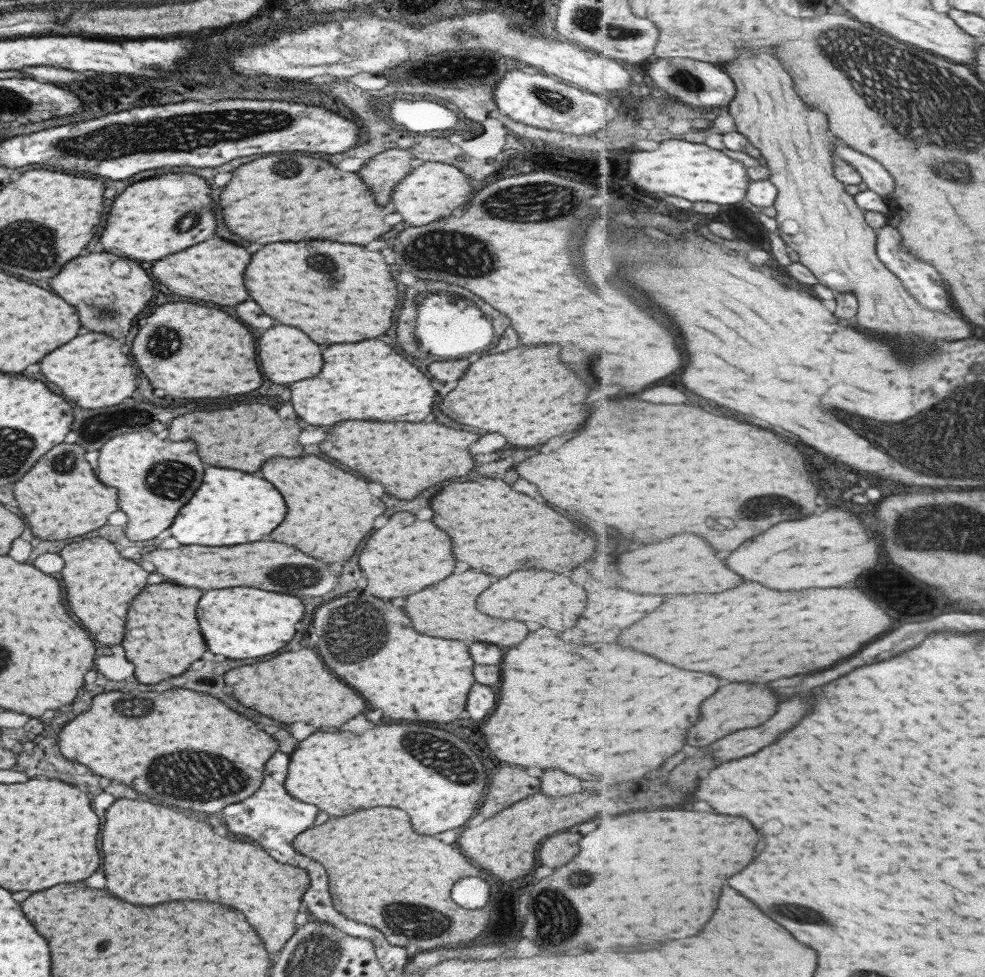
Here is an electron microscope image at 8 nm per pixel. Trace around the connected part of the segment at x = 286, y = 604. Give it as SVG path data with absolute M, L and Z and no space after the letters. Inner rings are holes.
M255 588L207 590L197 604L197 622L207 650L231 660L259 658L283 648L295 634L295 624L303 616L303 604L287 594Z

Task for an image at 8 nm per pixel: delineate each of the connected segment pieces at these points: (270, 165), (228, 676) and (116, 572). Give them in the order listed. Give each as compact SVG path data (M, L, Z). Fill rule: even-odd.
M273 154L237 166L231 172L231 180L219 192L217 204L221 208L223 224L229 228L229 232L257 244L319 240L327 236L327 240L363 246L389 230L389 226L383 222L383 208L375 206L369 190L361 184L357 174L339 172L325 160L313 160L297 154Z
M303 648L297 652L283 652L271 660L255 662L247 666L233 668L225 672L225 684L231 686L233 696L239 704L265 714L283 724L307 722L315 728L345 724L349 718L363 712L365 702L345 684L341 684L333 674L325 670L317 654ZM325 720L325 722L319 722Z
M99 537L67 544L59 551L59 556L63 558L61 582L67 606L81 626L103 646L121 644L129 602L141 592L147 580L147 572L139 568L137 560L131 562L121 557L118 548L116 544Z

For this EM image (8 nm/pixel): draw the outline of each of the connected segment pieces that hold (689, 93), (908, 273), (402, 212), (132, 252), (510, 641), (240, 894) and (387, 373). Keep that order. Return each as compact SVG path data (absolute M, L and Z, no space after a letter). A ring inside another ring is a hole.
M657 58L649 64L649 76L654 80L656 87L660 87L674 100L687 103L693 107L723 107L733 102L737 86L728 72L717 68L715 64L691 58Z
M885 225L883 228L877 230L878 233L878 255L887 268L892 270L898 277L904 282L904 285L910 290L911 294L915 298L919 298L927 308L933 308L933 310L943 310L947 314L957 314L953 308L951 308L951 298L949 298L949 292L943 284L937 282L937 276L939 272L935 270L935 266L931 264L925 264L921 262L919 258L915 258L909 248L902 242L902 233L898 227Z
M423 162L421 166L413 168L403 178L403 182L399 182L399 186L393 188L391 204L395 206L395 212L403 218L403 222L407 220L411 226L421 226L441 216L449 216L455 208L463 208L469 200L469 194L469 180L459 170L441 162Z
M167 170L161 171L159 178L137 181L113 198L113 212L115 216L111 220L109 204L105 226L99 232L97 244L109 254L141 262L159 260L167 254L203 242L213 234L215 228L215 212L209 202L209 186L192 173L179 174Z
M461 572L461 574L451 574L437 582L435 586L423 588L417 594L411 594L405 598L403 610L411 618L413 630L419 634L427 634L433 638L455 638L463 640L467 644L471 642L489 642L495 646L513 646L521 642L527 634L527 628L523 622L511 622L511 620L499 620L499 618L489 618L481 612L475 610L475 598L481 594L491 582L495 582L495 576L487 576L483 572Z
M119 798L115 800L107 810L105 810L105 822L103 822L103 828L101 828L101 852L103 852L103 874L107 878L107 884L105 888L115 894L117 898L129 902L129 904L143 904L143 906L149 906L149 904L159 904L159 902L169 902L169 900L207 900L207 902L217 902L217 904L225 904L225 906L231 906L235 910L239 910L245 918L247 918L247 924L255 930L255 934L259 934L259 938L263 940L265 944L265 950L271 954L271 952L279 953L279 950L287 942L287 939L294 933L296 929L293 923L293 918L297 914L301 906L301 894L307 890L309 886L309 878L303 870L299 870L296 866L289 866L288 864L281 864L275 862L269 854L267 854L258 844L251 842L251 844L243 844L243 842L235 842L235 840L227 840L227 838L221 838L217 836L205 822L197 822L197 820L189 820L185 818L183 814L179 812L173 812L169 808L161 808L161 806L153 806L149 802L139 802L139 800L127 800L127 798Z
M377 340L325 348L321 372L289 388L293 412L311 426L331 426L341 420L421 422L431 412L435 400L429 380L387 344Z

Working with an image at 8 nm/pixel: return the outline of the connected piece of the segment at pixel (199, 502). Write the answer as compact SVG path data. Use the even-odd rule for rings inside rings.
M207 466L203 470L201 486L175 516L169 532L179 544L233 546L243 542L255 542L267 536L273 528L277 528L283 516L283 498L263 478L255 478L239 470Z

